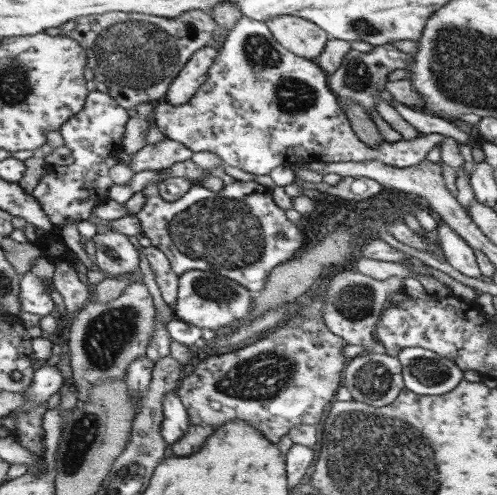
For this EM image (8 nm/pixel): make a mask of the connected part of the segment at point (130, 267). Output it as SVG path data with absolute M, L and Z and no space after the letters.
M95 221L95 263L107 274L128 274L139 268L139 250L129 242L129 236L113 230L107 222Z

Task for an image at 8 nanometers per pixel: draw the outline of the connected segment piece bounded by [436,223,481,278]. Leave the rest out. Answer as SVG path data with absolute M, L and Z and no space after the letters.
M444 223L437 225L436 231L437 244L439 244L447 264L465 276L481 277L474 257L474 250Z

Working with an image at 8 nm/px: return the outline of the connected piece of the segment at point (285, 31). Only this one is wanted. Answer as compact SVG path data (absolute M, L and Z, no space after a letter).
M275 16L266 24L281 45L307 60L318 59L326 47L324 30L301 16Z

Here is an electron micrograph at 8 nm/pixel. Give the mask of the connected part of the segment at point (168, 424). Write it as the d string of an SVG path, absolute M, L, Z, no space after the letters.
M179 390L168 392L164 400L163 439L172 447L185 436L189 425L190 416L181 400Z

